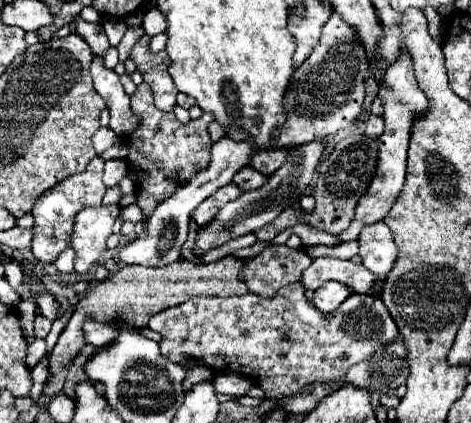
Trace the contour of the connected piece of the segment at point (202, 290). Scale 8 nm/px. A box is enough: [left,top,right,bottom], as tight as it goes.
[49,257,247,373]

